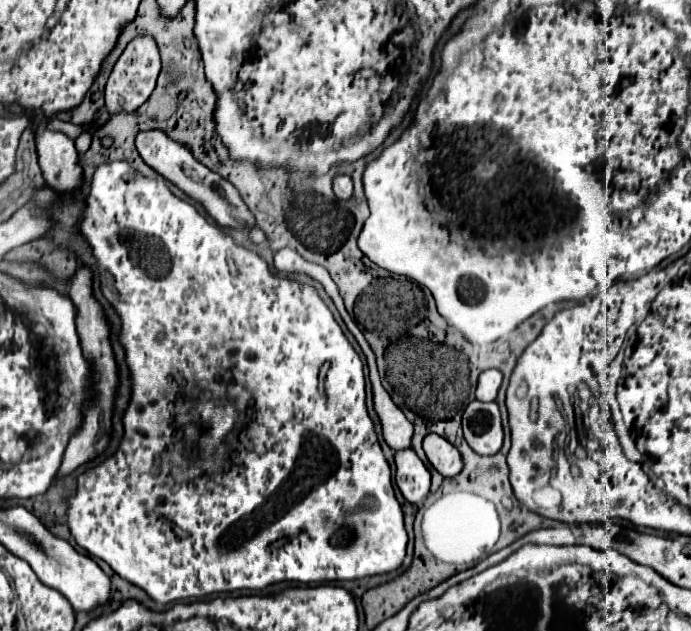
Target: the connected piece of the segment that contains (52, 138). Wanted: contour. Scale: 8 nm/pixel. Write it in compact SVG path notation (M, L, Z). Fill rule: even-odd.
M42 114L34 118L38 162L44 182L58 194L76 192L82 186L82 166L78 164L78 152L74 140L62 132L46 128Z

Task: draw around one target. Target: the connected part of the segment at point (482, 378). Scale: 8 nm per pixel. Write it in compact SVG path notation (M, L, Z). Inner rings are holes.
M484 370L478 376L478 386L476 386L476 398L480 402L492 402L496 400L498 388L502 384L502 372L500 370Z

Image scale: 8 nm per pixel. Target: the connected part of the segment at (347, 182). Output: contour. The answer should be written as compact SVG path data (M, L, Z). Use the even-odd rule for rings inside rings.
M346 174L336 176L336 180L334 180L334 194L340 200L350 200L352 198L352 178L346 176Z

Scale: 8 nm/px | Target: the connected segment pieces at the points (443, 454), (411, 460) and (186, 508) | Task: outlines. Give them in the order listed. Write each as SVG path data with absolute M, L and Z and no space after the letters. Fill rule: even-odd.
M426 434L422 442L424 454L428 462L442 474L442 476L456 476L462 470L462 458L456 446L452 446L446 438L438 434Z
M398 450L394 454L396 474L394 480L402 492L402 496L412 504L422 504L426 494L430 492L430 472L416 456L414 450Z
M110 162L102 164L94 172L92 180L92 190L86 198L86 210L84 218L80 222L80 230L86 236L86 240L94 248L94 256L100 264L100 280L102 280L102 294L104 298L114 306L114 310L120 314L122 328L120 342L126 352L126 362L132 372L131 399L123 417L124 440L114 456L110 456L104 464L98 468L88 470L78 478L78 492L74 498L70 498L70 508L68 508L68 526L72 536L76 538L76 544L84 548L88 554L102 558L118 576L124 580L140 586L142 590L148 592L148 596L158 602L158 604L170 604L176 600L186 600L186 598L202 598L208 594L216 592L232 592L240 588L248 590L262 590L270 584L276 582L332 582L332 580L356 580L364 576L374 576L374 574L386 574L390 570L396 570L404 556L406 556L406 544L408 536L404 530L404 518L402 518L402 508L394 496L392 488L392 478L390 478L390 466L382 454L382 448L378 444L374 424L368 416L366 410L366 392L364 392L364 374L362 374L362 360L346 340L344 332L332 318L328 306L320 300L316 290L308 284L300 284L294 280L278 278L274 276L266 262L234 244L234 240L220 232L214 224L210 224L198 210L186 202L176 198L160 180L148 180L140 172L128 168L122 162ZM324 362L330 362L328 378L324 384L326 396L322 398L318 394L318 368ZM222 368L233 368L232 376L236 384L242 384L250 394L252 394L251 407L246 410L250 414L252 408L252 420L250 423L240 425L236 431L232 444L229 445L226 455L232 460L232 466L225 467L219 465L216 474L203 473L193 480L186 480L180 484L178 491L173 492L174 479L172 471L169 470L169 463L162 463L162 471L158 476L150 476L154 456L159 454L162 458L168 458L172 450L171 442L177 443L182 440L183 428L174 419L174 404L177 400L190 400L198 388L196 386L210 380L222 380L224 370ZM274 486L278 490L280 486L280 496L274 498Z

